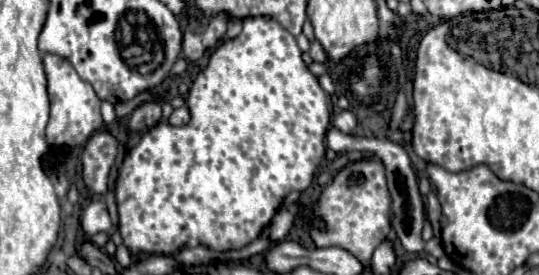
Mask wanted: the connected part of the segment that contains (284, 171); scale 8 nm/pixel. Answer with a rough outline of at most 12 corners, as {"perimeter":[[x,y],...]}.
{"perimeter":[[246,17],[116,181],[132,253],[242,249],[326,153],[326,93]]}

